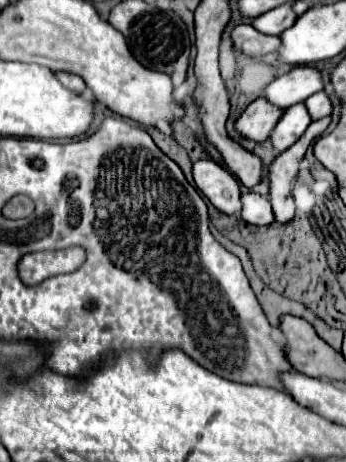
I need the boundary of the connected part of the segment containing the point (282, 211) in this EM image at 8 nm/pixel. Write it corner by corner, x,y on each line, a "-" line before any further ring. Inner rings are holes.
323,117
319,121
313,121
307,131
281,155
277,155
271,163
269,163
269,203
273,207
273,215
279,223
287,223
291,221
293,213
295,213
295,203
291,197
291,189
289,183
295,179
297,175
297,165
303,159
307,147
311,145
311,141
315,141
329,125
329,117

